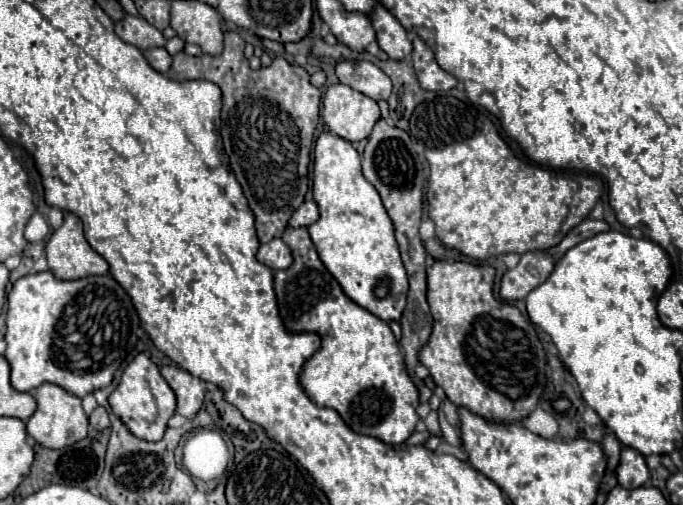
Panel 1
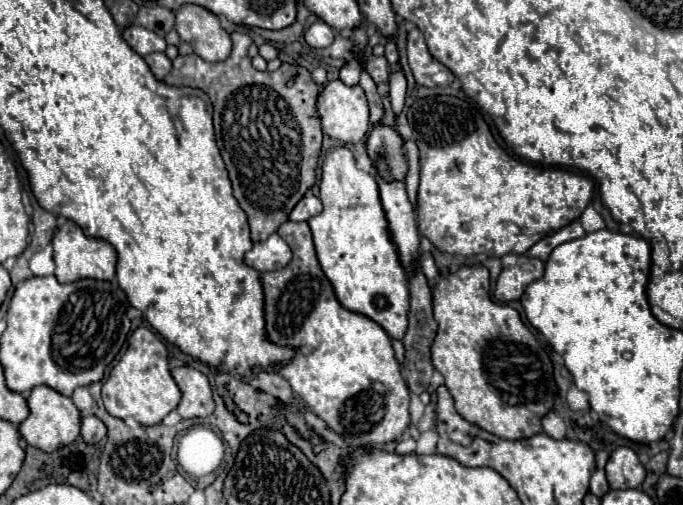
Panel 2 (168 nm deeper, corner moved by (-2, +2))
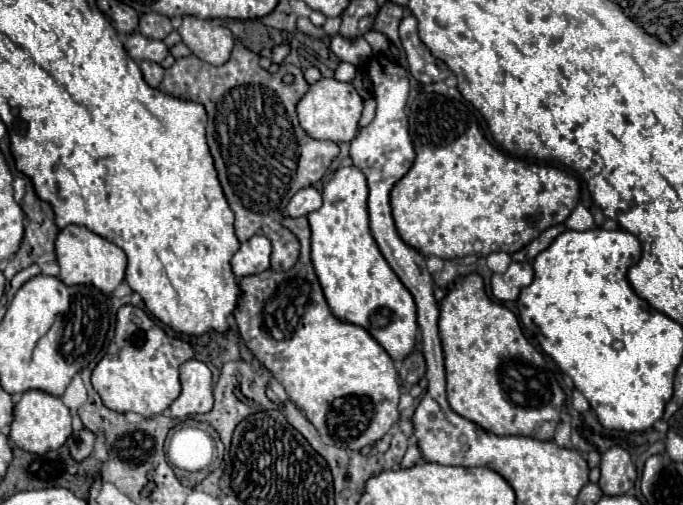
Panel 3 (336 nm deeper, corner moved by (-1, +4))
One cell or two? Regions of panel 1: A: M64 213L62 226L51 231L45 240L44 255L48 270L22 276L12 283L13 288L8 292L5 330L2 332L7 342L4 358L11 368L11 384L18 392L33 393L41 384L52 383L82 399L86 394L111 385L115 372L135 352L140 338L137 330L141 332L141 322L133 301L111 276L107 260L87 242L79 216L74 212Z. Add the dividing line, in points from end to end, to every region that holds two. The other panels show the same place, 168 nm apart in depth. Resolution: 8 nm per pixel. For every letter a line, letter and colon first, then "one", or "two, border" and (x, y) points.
A: two, border (48, 270), (61, 279), (74, 279), (92, 274), (109, 273)

